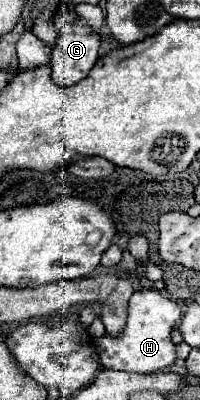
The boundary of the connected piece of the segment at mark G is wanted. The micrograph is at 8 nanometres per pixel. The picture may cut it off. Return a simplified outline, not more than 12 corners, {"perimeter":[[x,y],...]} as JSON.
{"perimeter":[[75,20],[59,30],[52,78],[73,86],[97,58],[99,32]]}

